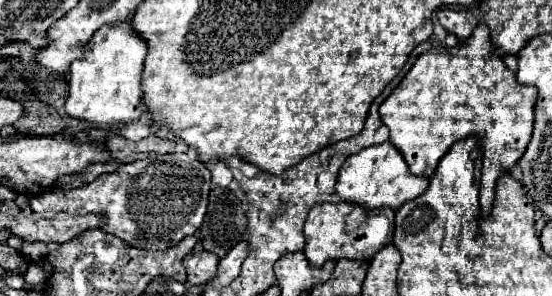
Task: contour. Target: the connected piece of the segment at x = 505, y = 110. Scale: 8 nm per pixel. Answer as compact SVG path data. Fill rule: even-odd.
M478 26L470 40L460 42L454 50L424 52L382 102L380 118L390 130L390 142L402 152L414 176L430 178L430 172L436 170L452 144L464 138L480 138L484 152L480 216L488 216L494 204L496 182L526 152L534 128L536 100L536 88L516 82L514 72L496 56L488 28Z

